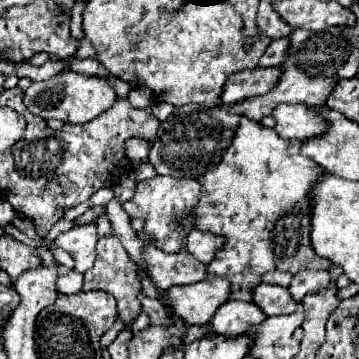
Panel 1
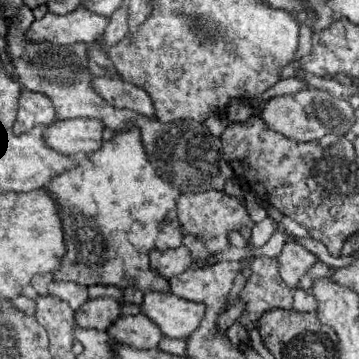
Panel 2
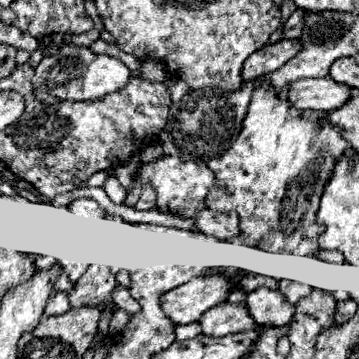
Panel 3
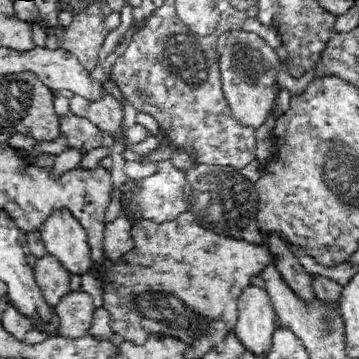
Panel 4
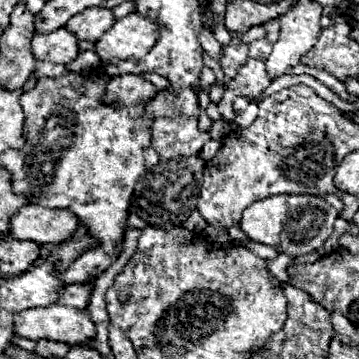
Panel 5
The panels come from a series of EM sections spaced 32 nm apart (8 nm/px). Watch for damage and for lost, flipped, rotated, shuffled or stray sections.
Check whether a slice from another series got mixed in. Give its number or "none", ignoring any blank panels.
none

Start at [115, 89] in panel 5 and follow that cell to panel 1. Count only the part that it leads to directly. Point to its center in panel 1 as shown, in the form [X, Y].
[203, 245]

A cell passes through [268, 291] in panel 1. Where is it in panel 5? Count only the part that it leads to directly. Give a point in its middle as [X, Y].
[61, 46]

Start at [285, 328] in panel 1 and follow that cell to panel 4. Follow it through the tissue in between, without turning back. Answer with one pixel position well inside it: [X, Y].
[12, 320]

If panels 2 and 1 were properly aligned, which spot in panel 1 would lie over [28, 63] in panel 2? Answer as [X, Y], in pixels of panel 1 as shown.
[353, 52]

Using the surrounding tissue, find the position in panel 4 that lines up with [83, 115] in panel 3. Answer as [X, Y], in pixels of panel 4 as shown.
[207, 90]

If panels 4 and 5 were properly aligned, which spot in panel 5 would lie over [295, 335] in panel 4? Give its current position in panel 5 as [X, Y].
[34, 262]

